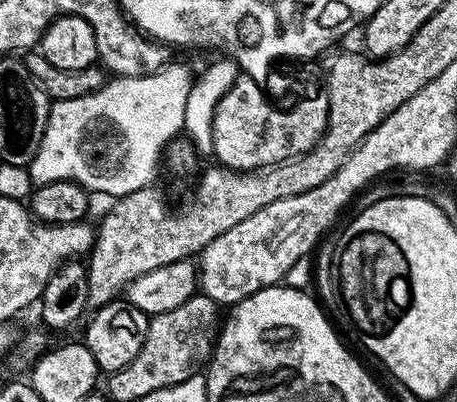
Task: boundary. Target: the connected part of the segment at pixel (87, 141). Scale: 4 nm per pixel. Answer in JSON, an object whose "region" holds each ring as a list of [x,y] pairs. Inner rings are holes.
{"region":[[[167,62],[157,75],[111,78],[96,93],[84,97],[72,97],[72,101],[54,101],[50,105],[48,125],[44,129],[44,141],[31,161],[28,174],[41,185],[52,181],[72,181],[85,187],[87,192],[99,191],[102,195],[117,197],[136,189],[144,189],[155,182],[158,162],[163,162],[169,144],[184,131],[184,109],[188,106],[188,93],[192,74],[182,63]]]}

